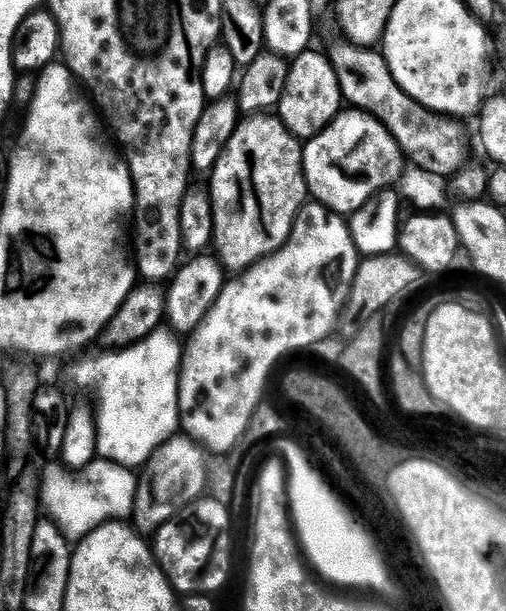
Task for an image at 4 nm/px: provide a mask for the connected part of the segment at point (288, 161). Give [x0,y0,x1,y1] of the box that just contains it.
[208,113,308,272]

